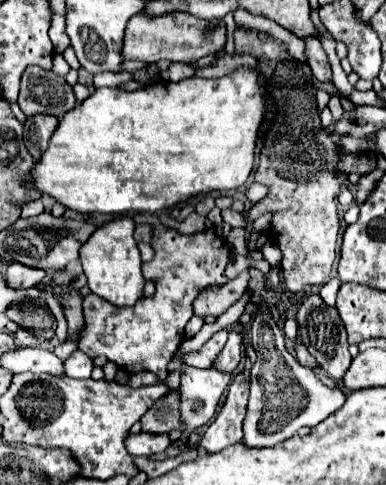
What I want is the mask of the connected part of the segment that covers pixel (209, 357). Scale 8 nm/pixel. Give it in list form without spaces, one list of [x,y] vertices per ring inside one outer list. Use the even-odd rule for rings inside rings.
[[[221,330],[221,332],[213,334],[211,340],[199,352],[187,354],[185,362],[195,368],[211,368],[211,364],[215,362],[215,356],[219,356],[225,342],[227,342],[227,330]]]

